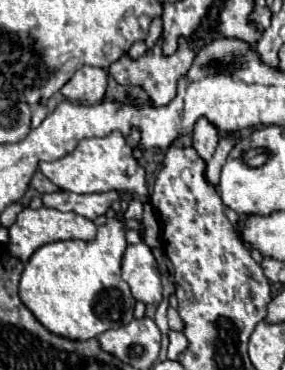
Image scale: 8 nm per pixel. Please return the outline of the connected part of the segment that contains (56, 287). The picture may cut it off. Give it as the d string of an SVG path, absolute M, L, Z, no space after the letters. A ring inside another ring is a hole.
M124 211L98 227L92 241L46 243L30 257L22 279L20 299L34 317L54 335L88 341L100 333L124 327L134 319L136 299L128 283L120 277L120 259L126 247Z

